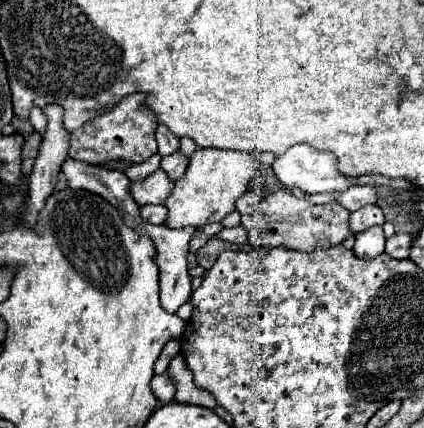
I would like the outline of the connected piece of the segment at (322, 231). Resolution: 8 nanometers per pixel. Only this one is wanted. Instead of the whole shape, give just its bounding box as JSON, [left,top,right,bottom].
[242,191,352,251]

